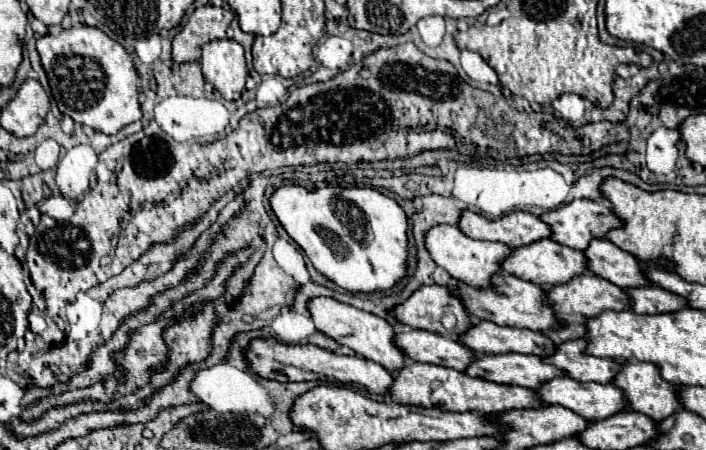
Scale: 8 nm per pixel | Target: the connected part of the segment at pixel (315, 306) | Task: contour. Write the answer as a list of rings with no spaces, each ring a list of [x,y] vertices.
[[[317,297],[317,299],[309,301],[309,311],[313,315],[315,327],[321,333],[325,333],[327,337],[335,339],[339,345],[351,347],[357,355],[361,355],[365,359],[371,359],[371,361],[375,361],[379,365],[383,365],[391,373],[397,373],[399,369],[405,367],[407,357],[395,345],[395,329],[393,329],[393,325],[387,319],[377,317],[373,313],[367,313],[363,309],[357,309],[357,307],[339,303],[339,301],[329,299],[329,297]]]

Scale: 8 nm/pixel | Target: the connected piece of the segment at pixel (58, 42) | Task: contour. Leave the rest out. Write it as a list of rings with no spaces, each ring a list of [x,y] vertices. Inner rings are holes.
[[[83,25],[83,27],[73,27],[69,31],[63,31],[57,37],[45,35],[41,39],[37,39],[37,51],[43,61],[45,73],[49,77],[51,93],[57,101],[59,111],[63,115],[69,115],[75,123],[89,125],[95,131],[101,131],[105,135],[115,135],[125,125],[141,119],[141,109],[139,109],[139,101],[137,101],[139,93],[135,93],[139,75],[135,71],[133,59],[117,41],[109,39],[103,31]]]

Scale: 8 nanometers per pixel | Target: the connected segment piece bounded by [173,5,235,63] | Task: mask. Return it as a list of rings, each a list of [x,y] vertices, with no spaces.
[[[205,5],[193,11],[189,21],[173,39],[173,61],[191,63],[201,59],[201,47],[209,41],[223,39],[231,21],[232,11]]]

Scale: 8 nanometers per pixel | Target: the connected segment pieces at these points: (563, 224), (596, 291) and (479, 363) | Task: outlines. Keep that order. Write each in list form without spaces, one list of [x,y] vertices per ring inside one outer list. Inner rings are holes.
[[[579,199],[579,201],[571,201],[569,205],[563,205],[555,211],[547,211],[541,215],[541,221],[545,221],[553,235],[551,239],[561,243],[561,245],[567,245],[571,249],[579,249],[579,251],[585,251],[587,245],[593,241],[593,239],[605,239],[607,233],[611,229],[619,229],[623,227],[621,221],[615,217],[615,213],[611,211],[609,205],[605,203],[597,203],[593,199]]]
[[[585,273],[585,275],[581,275],[581,277],[571,279],[571,281],[565,283],[565,285],[551,287],[551,289],[547,291],[547,303],[553,305],[559,315],[563,315],[563,313],[567,313],[567,315],[579,313],[579,315],[591,319],[591,317],[597,317],[599,313],[603,313],[603,311],[607,311],[607,309],[611,309],[611,311],[625,311],[625,309],[629,309],[631,297],[625,293],[625,289],[613,285],[611,281],[601,279],[601,277],[593,275],[593,273]]]
[[[481,355],[475,359],[465,371],[471,377],[481,377],[493,383],[505,385],[521,385],[535,389],[535,385],[543,385],[543,381],[551,381],[551,377],[565,377],[567,373],[557,369],[551,363],[545,363],[537,355]]]

